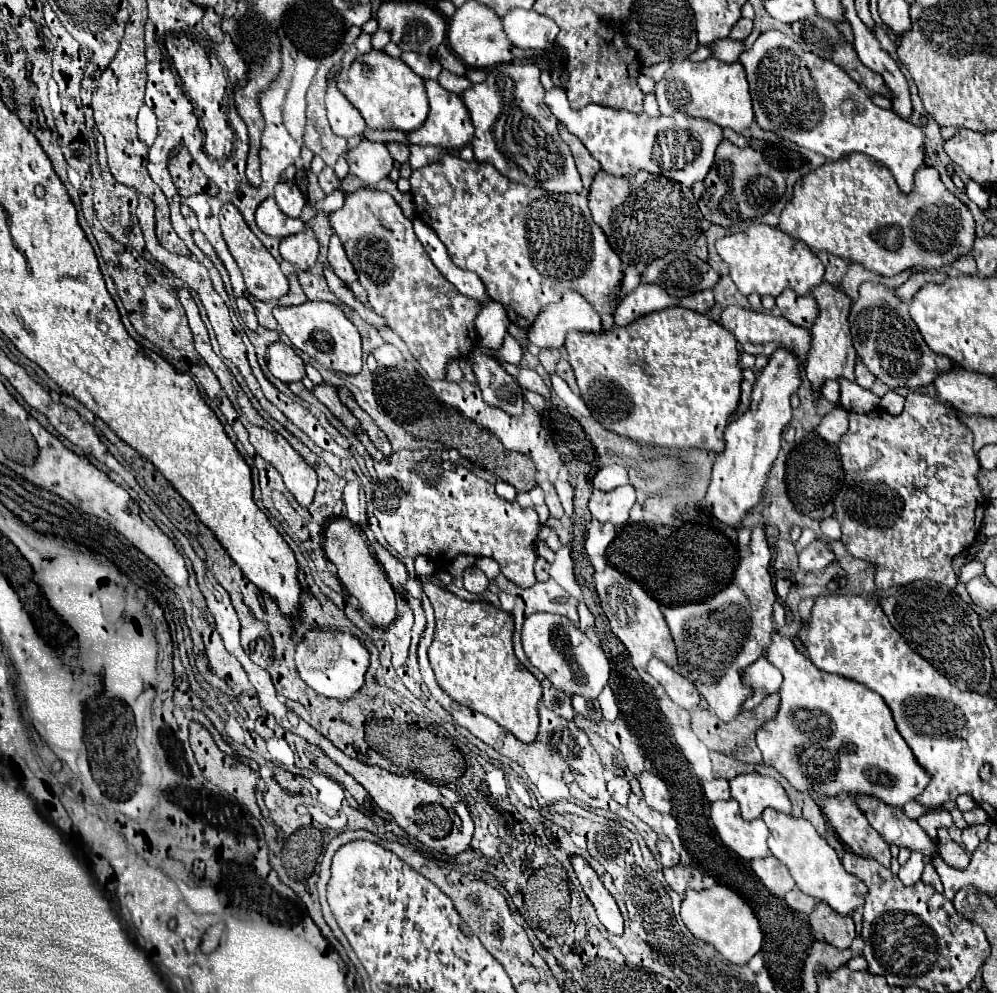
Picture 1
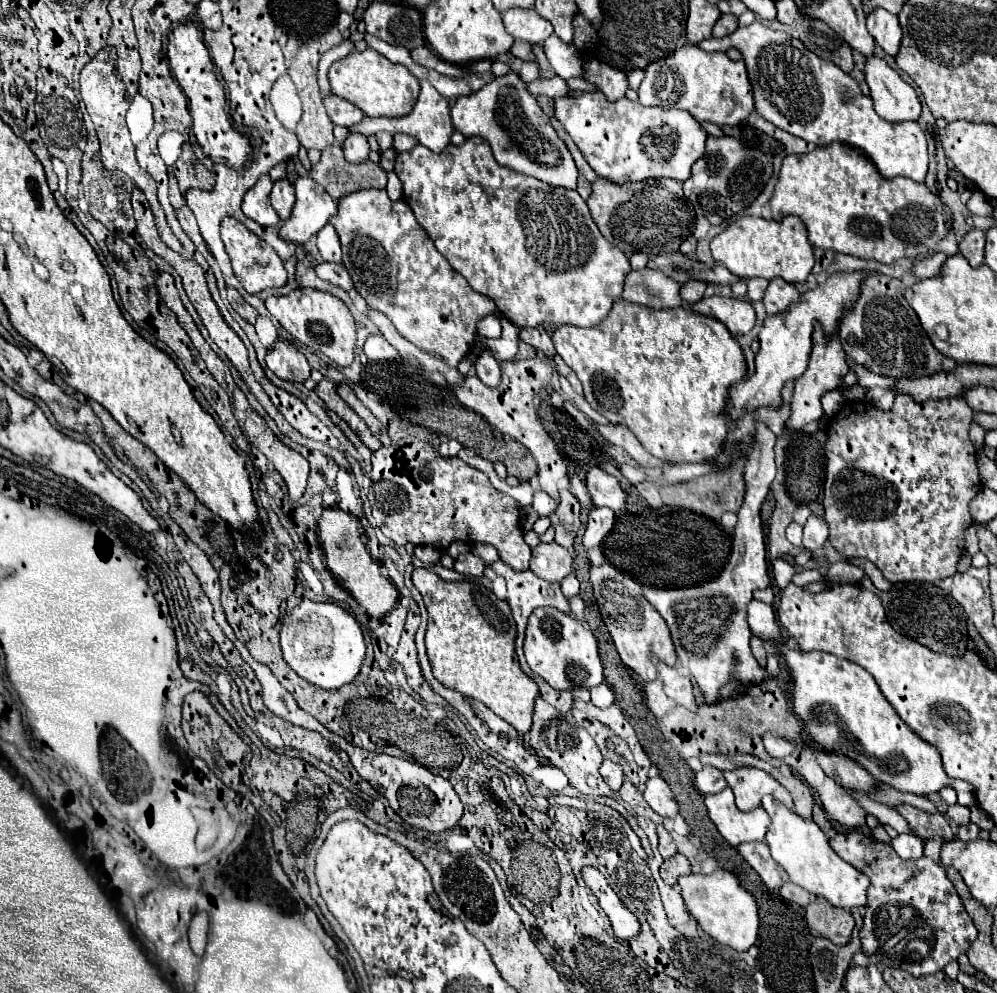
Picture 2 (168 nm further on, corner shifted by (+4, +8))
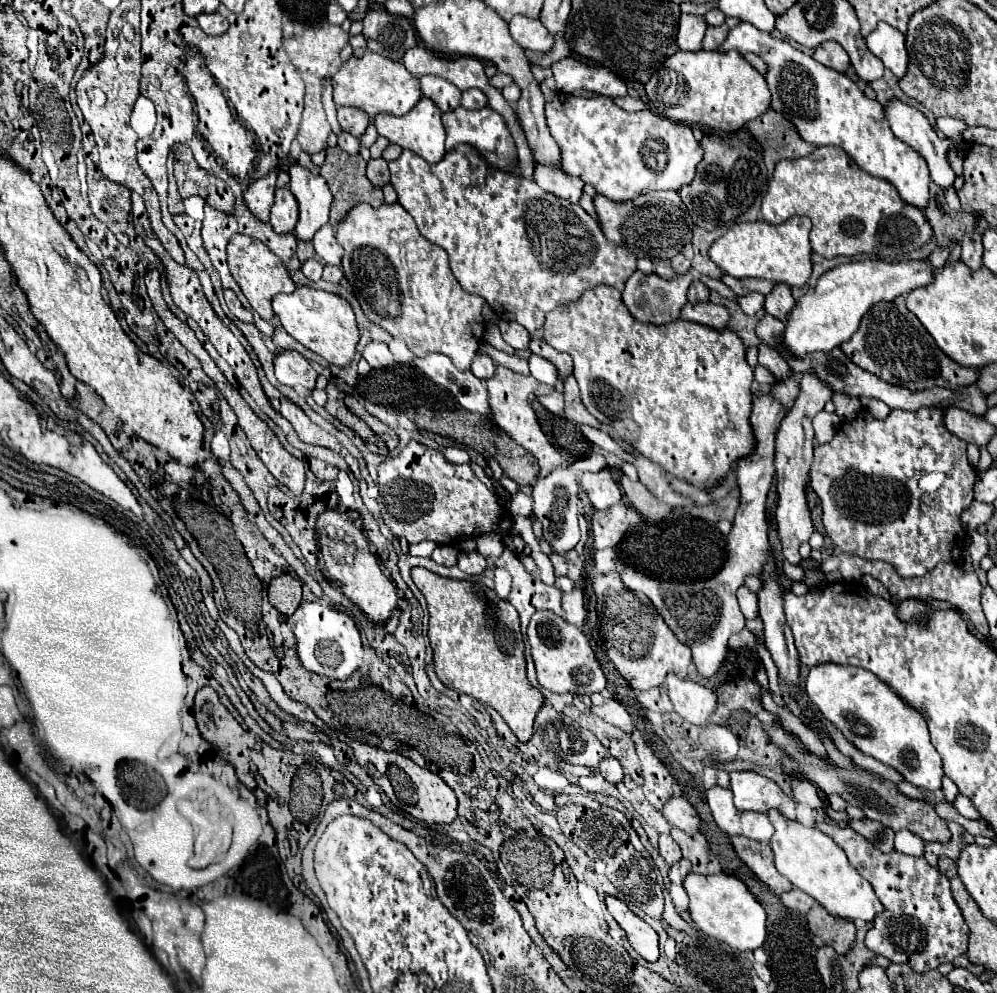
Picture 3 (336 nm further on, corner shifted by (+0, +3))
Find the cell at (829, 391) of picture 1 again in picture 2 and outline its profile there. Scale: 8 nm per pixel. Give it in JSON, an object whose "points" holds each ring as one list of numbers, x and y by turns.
{"points":[[830,390,822,396,822,406,824,406,824,414,826,416,834,416,844,404,844,398,842,398,842,392,840,390]]}

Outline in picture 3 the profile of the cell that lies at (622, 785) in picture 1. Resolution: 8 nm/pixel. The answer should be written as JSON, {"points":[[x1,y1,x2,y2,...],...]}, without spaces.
{"points":[[604,757,604,759,600,761,600,773,602,773,602,777,608,779,610,783,612,783,612,779,614,779,614,783,618,783,618,781,624,777,622,765,620,765,614,757]]}

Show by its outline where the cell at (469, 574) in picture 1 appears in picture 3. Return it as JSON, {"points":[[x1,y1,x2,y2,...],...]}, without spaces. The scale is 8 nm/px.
{"points":[[462,551,458,557,458,567,468,575,482,575,486,569,486,559,478,551]]}

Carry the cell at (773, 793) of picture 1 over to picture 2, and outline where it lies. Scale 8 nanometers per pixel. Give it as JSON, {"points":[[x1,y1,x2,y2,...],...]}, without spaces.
{"points":[[738,768,732,772,724,772,724,776,736,796,736,806,744,812,758,808,762,796,766,796,766,794,774,796,776,800,780,800,782,804,792,808,792,798,788,794,788,790,780,782,776,782,770,774,766,774,764,770]]}

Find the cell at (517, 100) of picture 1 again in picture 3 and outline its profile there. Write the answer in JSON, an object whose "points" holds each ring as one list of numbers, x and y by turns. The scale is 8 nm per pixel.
{"points":[[536,165,534,171,534,181,548,193,562,197,570,203,578,203,582,197,582,187,584,183,578,177,570,177,566,173,562,173,560,169,548,169,544,165]]}

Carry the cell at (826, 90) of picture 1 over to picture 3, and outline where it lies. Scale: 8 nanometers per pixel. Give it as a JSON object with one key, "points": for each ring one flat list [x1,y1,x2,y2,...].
{"points":[[744,21,730,29,726,41,720,45,720,51,730,49,736,49,740,53,756,53,768,63,770,69,766,73,766,81,772,93,770,107,782,113,798,129,804,141,816,147,842,147,862,171,890,181,898,189,904,203,918,209,928,207,930,173,924,159,906,143,894,137,884,117,884,107,878,101,868,99,852,79,820,65,812,57,794,49,790,43,776,39,770,33,764,33,752,23]]}

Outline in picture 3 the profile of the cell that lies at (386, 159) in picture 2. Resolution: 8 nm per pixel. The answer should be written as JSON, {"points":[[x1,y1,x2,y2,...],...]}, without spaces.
{"points":[[378,157,378,159,370,159,366,163,366,177,372,181,374,187,384,187,390,183,390,173,388,173,388,163]]}

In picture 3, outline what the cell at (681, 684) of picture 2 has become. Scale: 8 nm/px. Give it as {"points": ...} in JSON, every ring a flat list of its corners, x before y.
{"points":[[676,675,666,677,668,697,674,711,692,725,706,725,708,715,716,707,716,693,690,679,678,679]]}

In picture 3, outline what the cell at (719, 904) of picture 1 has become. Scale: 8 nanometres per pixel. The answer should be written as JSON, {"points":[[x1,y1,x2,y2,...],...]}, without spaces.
{"points":[[690,873,684,879,684,889,690,897,692,921,710,937,728,943,738,951,754,951,766,939,766,913,746,885,732,875,698,875]]}

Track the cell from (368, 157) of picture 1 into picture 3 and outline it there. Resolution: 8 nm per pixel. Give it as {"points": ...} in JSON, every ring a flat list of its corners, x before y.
{"points":[[342,131,342,133,338,135,338,145,340,145,340,149,344,149,346,153,352,153,352,155,356,153,356,155,358,155,360,141,358,141,356,137,352,137,350,133,344,133,344,131]]}

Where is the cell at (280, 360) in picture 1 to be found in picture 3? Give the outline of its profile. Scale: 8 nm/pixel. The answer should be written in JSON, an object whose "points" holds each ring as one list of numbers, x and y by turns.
{"points":[[282,351,274,357,276,379,288,387,304,387,308,391,314,389,318,373,298,351]]}

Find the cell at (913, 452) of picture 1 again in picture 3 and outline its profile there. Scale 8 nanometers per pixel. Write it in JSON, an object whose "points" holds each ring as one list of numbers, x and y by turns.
{"points":[[924,407,918,411,894,409,886,419,874,419,868,411,862,409,852,423,846,423,836,431,830,443,814,447,814,459,812,459,812,471,810,471,810,485,822,501,822,511,824,511,822,521,826,527,826,535,846,553,852,553,864,559,880,559,880,561,892,563,902,577,920,577,928,573,930,569,934,569,938,563,956,565,960,561,964,543,966,543,966,531,962,527,960,515,966,509,966,501,968,505,974,501,974,491,972,491,974,483,976,483,976,471,970,467,966,459,966,443,954,437,950,431,946,431,942,423,942,409,936,409,936,407]]}

